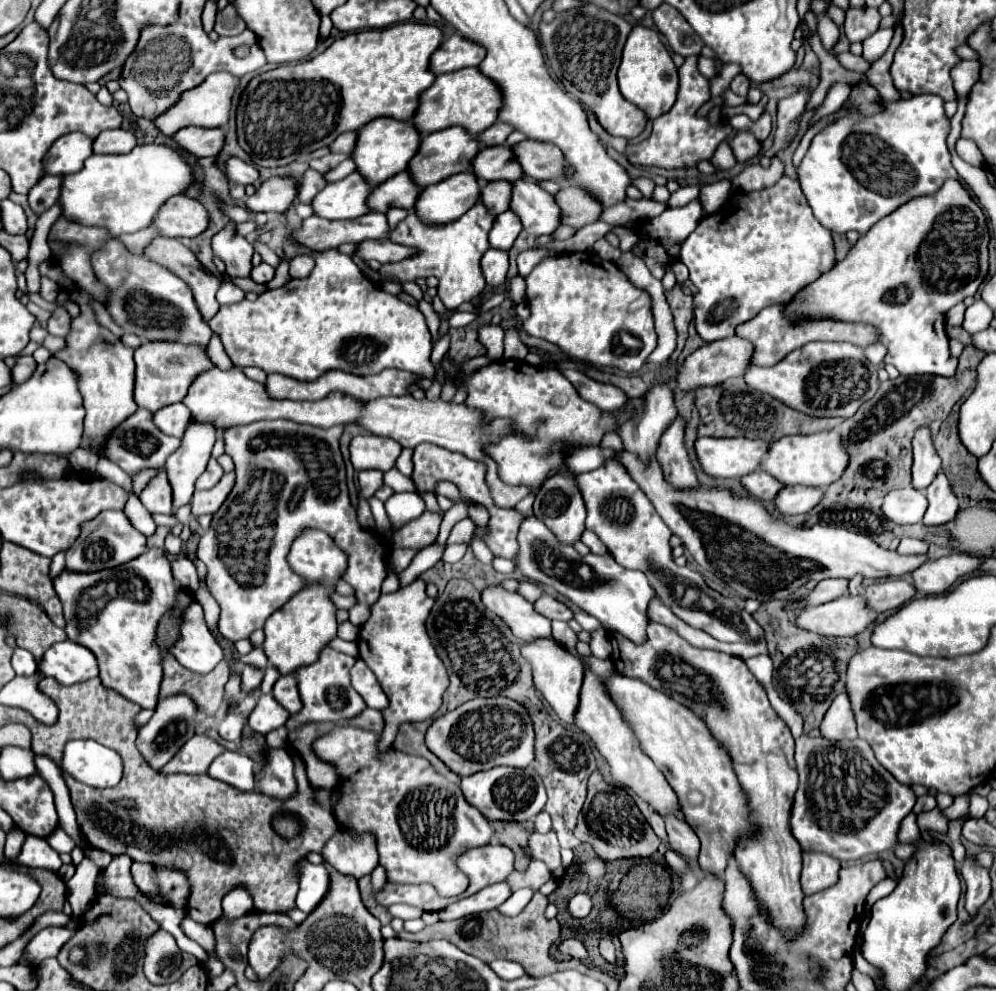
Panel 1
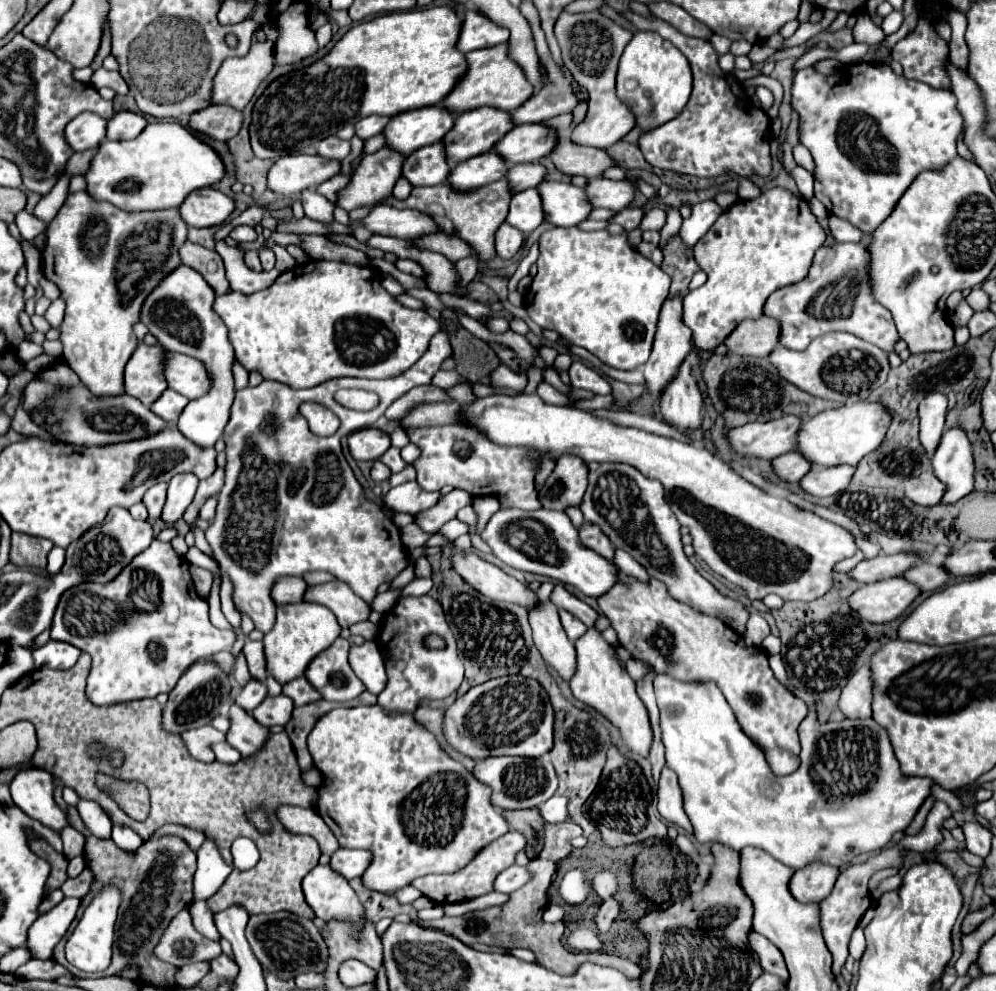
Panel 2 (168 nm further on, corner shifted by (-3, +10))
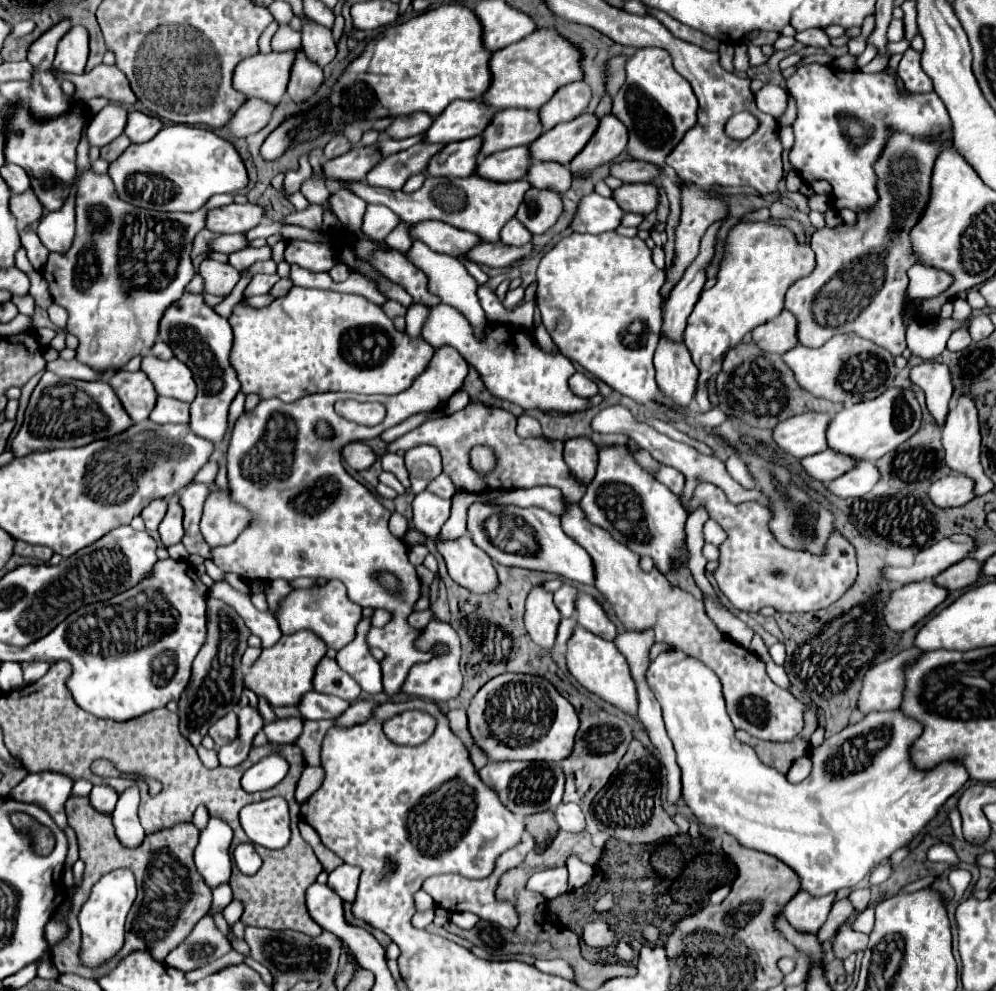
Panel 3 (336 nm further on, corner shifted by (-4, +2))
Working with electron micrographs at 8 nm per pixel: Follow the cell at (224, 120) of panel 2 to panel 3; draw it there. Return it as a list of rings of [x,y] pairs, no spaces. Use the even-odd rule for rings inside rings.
[[[248,98],[238,110],[236,114],[230,118],[230,122],[224,126],[232,136],[238,136],[238,138],[246,138],[258,130],[262,130],[268,120],[270,120],[270,114],[272,114],[274,106],[262,102],[262,100],[256,100],[256,98]]]

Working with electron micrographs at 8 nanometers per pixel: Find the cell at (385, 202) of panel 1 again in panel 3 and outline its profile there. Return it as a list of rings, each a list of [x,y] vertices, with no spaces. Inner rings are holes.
[[[478,138],[452,142],[438,154],[434,154],[426,166],[428,176],[446,176],[446,178],[466,178],[476,168],[478,158]]]

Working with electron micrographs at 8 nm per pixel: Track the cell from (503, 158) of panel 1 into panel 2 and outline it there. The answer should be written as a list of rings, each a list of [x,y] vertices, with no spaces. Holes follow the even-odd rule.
[[[525,124],[513,128],[501,142],[497,142],[495,150],[507,158],[507,162],[537,162],[551,154],[557,146],[557,132],[545,124]]]

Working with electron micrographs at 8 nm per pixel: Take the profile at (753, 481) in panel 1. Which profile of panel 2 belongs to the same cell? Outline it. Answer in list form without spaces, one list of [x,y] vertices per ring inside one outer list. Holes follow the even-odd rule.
[[[789,452],[775,458],[773,468],[779,478],[787,482],[799,482],[813,468],[813,464],[805,456],[801,456],[801,452]]]

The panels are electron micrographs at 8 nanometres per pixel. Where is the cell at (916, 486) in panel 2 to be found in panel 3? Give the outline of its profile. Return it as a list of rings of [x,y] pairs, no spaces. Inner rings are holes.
[[[946,476],[930,486],[928,496],[938,508],[956,508],[956,506],[964,506],[974,498],[972,486],[974,484],[970,484],[970,478]]]

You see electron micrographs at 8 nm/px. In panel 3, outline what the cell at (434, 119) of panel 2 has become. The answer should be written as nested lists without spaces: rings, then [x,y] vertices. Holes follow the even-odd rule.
[[[482,100],[452,102],[440,116],[434,118],[422,142],[446,146],[450,142],[474,138],[486,128],[486,122],[490,122],[490,116],[494,116],[494,110],[486,108]]]

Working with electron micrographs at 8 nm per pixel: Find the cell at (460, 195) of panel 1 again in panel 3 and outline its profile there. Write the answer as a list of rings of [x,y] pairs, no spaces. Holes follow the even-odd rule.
[[[526,146],[510,148],[498,154],[492,154],[490,158],[484,158],[478,162],[476,170],[480,178],[492,180],[492,182],[512,182],[512,180],[522,180],[526,178],[526,170],[530,166],[530,156]]]

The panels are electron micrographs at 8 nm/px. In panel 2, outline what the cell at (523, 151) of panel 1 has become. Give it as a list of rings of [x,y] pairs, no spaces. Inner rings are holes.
[[[559,138],[557,148],[549,154],[553,164],[565,174],[581,174],[587,178],[601,176],[607,168],[617,166],[617,162],[601,148],[589,148]]]

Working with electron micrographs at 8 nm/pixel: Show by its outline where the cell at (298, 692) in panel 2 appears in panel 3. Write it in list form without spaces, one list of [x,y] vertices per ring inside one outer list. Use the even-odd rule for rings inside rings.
[[[306,692],[298,704],[298,710],[304,718],[308,720],[322,720],[322,718],[336,718],[342,712],[346,712],[350,704],[342,702],[336,696],[328,696],[328,694],[320,694],[320,692]]]

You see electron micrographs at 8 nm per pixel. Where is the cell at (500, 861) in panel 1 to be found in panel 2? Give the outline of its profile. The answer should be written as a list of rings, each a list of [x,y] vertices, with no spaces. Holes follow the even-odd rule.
[[[507,832],[505,836],[497,838],[495,842],[491,842],[489,846],[485,846],[477,858],[473,858],[463,870],[453,872],[453,874],[429,874],[429,876],[421,876],[413,882],[415,888],[419,888],[427,898],[431,898],[433,902],[439,904],[453,904],[453,902],[463,902],[463,900],[471,900],[477,896],[483,896],[487,892],[493,890],[493,880],[497,878],[499,872],[503,872],[505,868],[509,868],[515,862],[515,854],[519,850],[525,848],[525,836],[519,832]]]

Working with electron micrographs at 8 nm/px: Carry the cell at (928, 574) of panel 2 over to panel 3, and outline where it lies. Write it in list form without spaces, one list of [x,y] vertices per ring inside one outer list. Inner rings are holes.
[[[966,558],[966,560],[952,564],[944,572],[940,572],[934,578],[934,584],[942,586],[946,590],[962,590],[962,588],[968,588],[980,576],[978,570],[980,570],[980,562]]]

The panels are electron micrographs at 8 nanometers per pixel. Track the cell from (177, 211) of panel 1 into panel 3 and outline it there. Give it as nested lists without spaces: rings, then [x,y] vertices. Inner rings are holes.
[[[228,204],[212,208],[206,214],[206,228],[214,230],[250,230],[262,222],[264,210],[258,204]]]

